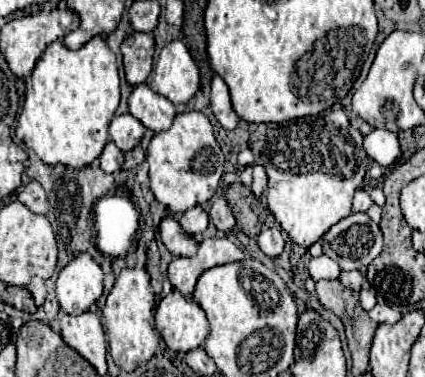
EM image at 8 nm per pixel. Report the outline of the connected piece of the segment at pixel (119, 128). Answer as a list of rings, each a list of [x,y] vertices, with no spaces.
[[[122,114],[122,116],[116,116],[110,122],[108,132],[110,132],[110,138],[116,142],[116,146],[122,152],[126,152],[126,150],[132,150],[134,146],[138,146],[138,142],[142,140],[146,128],[132,114]]]

